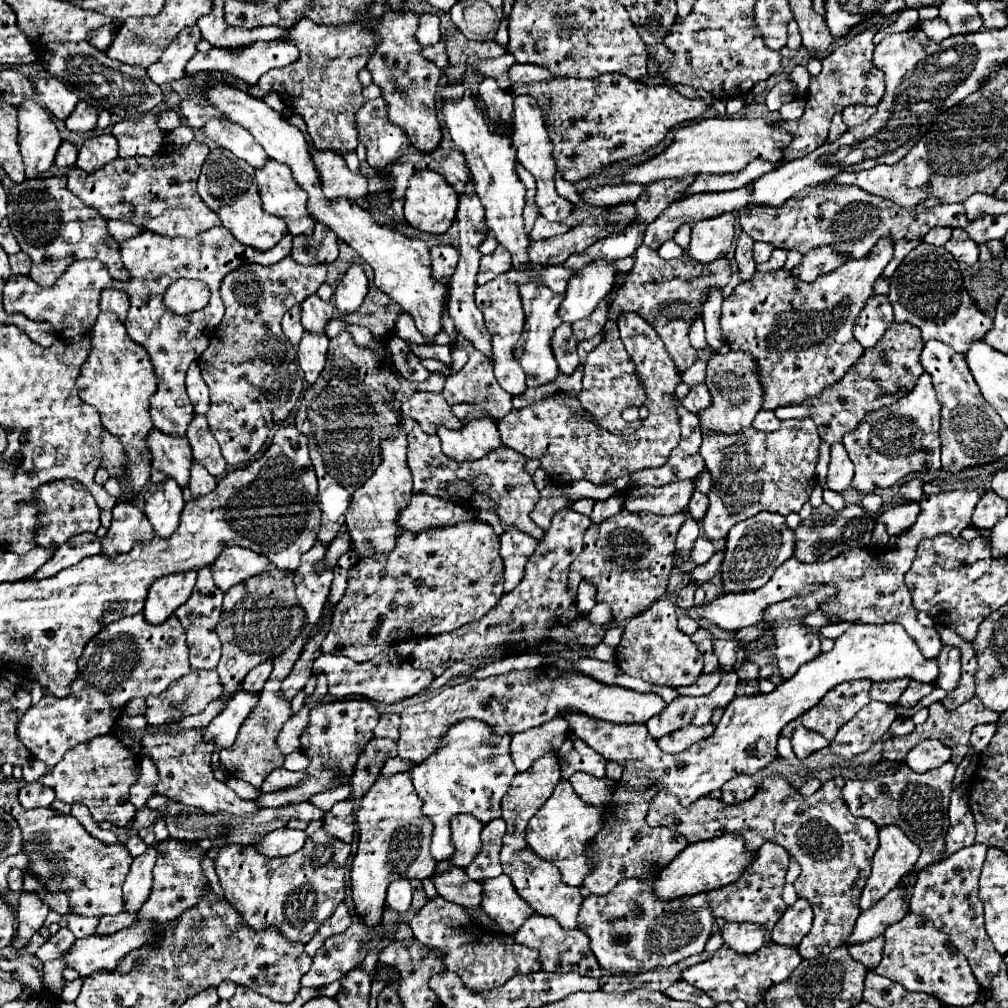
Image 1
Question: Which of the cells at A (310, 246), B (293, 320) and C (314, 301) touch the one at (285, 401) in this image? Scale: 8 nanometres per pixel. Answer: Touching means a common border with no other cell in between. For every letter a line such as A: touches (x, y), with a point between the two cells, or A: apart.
A: touches (305, 264)
B: touches (283, 330)
C: touches (306, 297)

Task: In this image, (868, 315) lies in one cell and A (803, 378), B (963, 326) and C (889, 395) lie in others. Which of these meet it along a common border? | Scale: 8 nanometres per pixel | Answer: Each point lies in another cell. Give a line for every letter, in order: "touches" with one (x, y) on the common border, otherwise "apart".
A: touches (855, 324)
B: touches (891, 307)
C: touches (881, 336)

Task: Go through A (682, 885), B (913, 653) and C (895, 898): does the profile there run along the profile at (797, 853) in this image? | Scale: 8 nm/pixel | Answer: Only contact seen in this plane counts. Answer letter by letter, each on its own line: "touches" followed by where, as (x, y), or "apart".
A: touches (725, 834)
B: touches (680, 804)
C: touches (852, 926)

